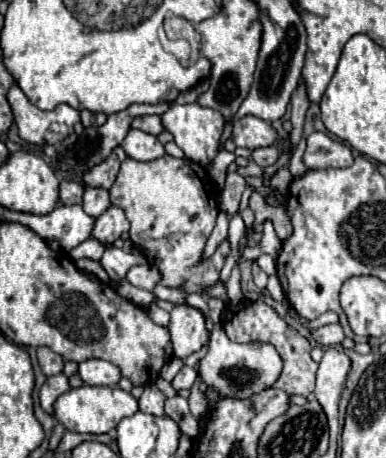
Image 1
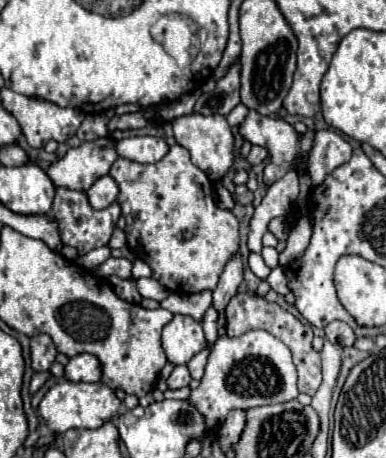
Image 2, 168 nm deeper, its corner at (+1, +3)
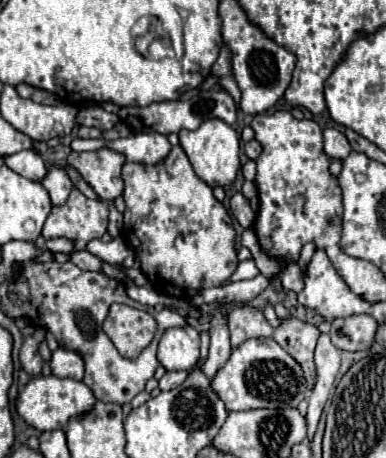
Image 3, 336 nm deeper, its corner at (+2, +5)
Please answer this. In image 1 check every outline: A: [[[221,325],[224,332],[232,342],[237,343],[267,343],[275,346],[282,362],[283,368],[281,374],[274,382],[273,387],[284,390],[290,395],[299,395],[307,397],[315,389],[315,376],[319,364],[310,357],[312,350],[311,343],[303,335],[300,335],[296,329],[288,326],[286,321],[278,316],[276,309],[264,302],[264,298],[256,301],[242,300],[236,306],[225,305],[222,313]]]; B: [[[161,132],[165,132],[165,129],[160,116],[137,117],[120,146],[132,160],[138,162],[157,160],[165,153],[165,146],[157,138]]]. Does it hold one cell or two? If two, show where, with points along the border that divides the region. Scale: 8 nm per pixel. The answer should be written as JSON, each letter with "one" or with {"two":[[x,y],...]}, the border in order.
{"A":"one","B":{"two":[[131,127],[142,129],[156,137]]}}

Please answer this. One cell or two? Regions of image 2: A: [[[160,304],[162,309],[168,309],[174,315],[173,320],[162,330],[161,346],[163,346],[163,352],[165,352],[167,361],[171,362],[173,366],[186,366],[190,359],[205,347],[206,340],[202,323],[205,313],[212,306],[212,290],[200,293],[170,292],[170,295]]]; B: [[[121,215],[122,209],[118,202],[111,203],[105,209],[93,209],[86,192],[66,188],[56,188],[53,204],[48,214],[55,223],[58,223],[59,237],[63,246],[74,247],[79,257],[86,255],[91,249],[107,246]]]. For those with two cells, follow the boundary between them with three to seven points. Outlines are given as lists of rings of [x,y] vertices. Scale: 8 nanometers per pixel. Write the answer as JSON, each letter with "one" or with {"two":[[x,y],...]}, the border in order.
{"A":{"two":[[174,315],[183,314],[190,316],[201,323]]},"B":"one"}

